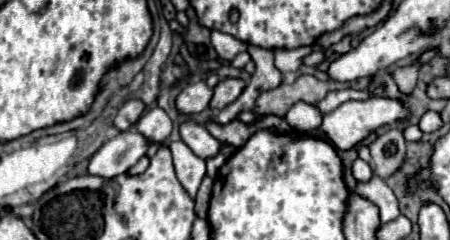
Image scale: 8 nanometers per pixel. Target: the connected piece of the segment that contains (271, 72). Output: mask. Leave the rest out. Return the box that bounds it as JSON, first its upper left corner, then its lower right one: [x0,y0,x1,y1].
[210,46,282,124]

